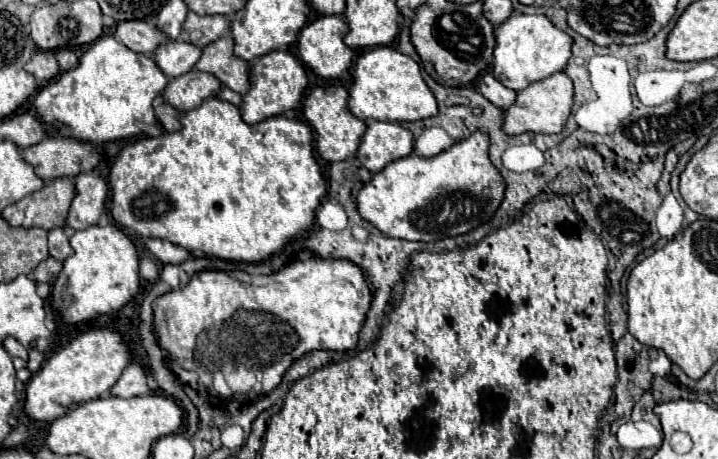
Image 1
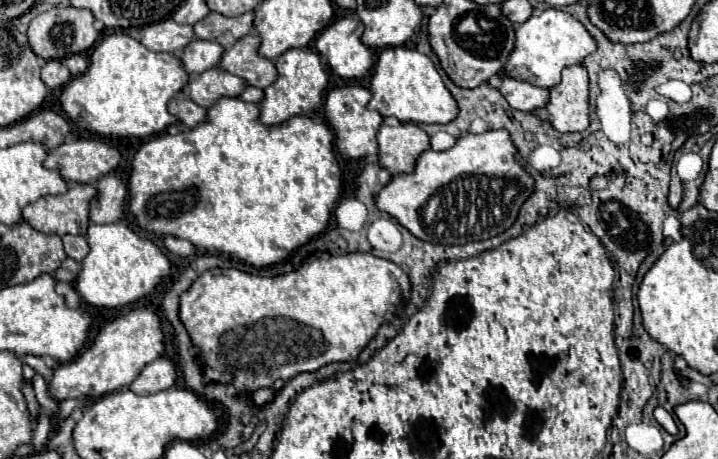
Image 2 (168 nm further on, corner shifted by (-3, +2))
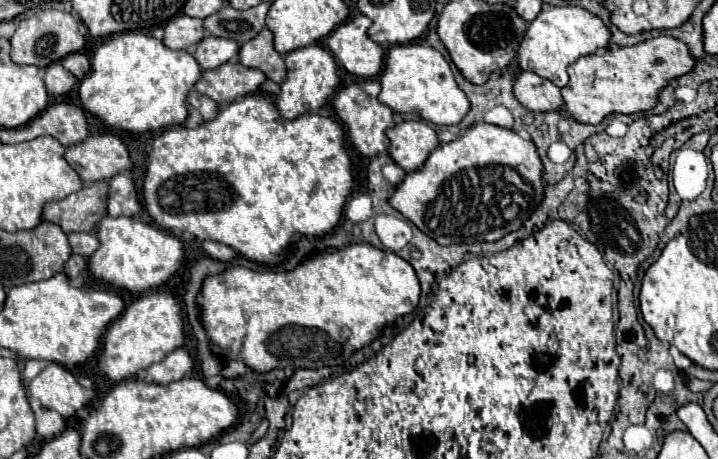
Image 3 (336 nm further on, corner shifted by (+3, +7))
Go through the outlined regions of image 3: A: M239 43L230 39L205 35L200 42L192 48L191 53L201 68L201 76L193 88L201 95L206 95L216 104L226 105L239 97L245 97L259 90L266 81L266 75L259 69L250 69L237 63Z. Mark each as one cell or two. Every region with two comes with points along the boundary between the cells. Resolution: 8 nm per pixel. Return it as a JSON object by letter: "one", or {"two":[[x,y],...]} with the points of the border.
{"A":{"two":[[235,59],[228,60],[213,68],[201,70]]}}

